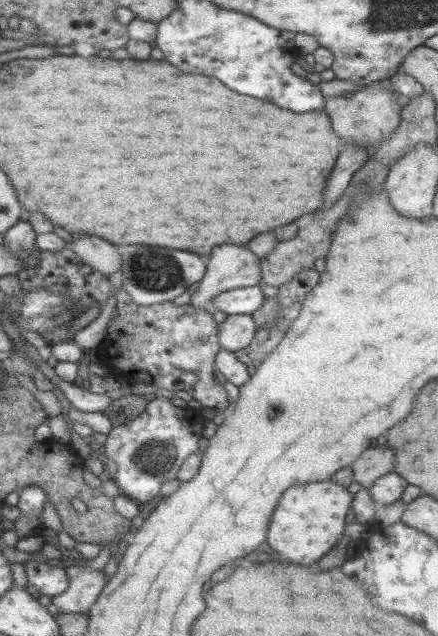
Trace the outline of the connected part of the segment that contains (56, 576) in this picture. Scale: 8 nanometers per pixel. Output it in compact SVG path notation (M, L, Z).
M29 560L24 563L24 569L28 582L49 597L65 593L71 585L69 569L62 568L59 564Z

